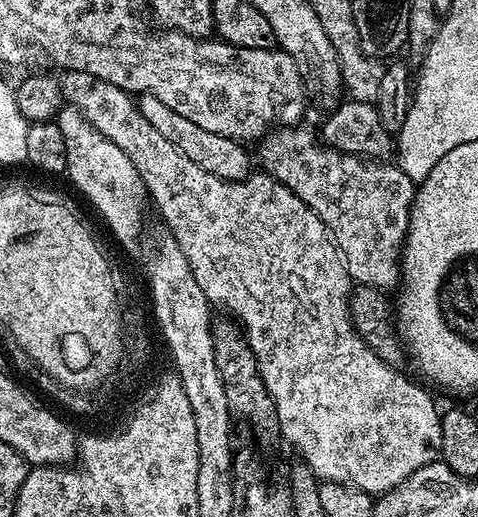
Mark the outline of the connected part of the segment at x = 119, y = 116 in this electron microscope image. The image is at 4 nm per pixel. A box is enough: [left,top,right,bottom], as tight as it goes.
[66,78,441,493]

